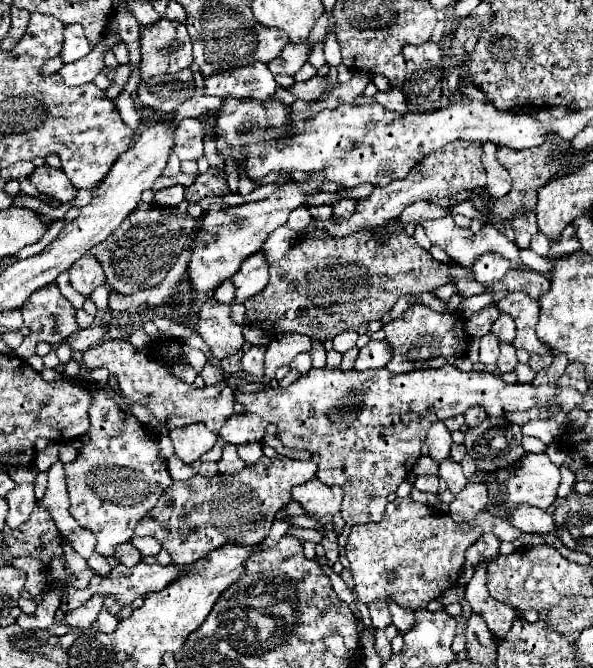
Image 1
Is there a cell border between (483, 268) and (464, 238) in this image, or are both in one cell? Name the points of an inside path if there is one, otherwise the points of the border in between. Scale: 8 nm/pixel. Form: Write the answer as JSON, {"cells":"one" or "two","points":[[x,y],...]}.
{"cells":"two","points":[[472,267],[475,260],[487,252],[494,252],[510,260],[512,267]]}

